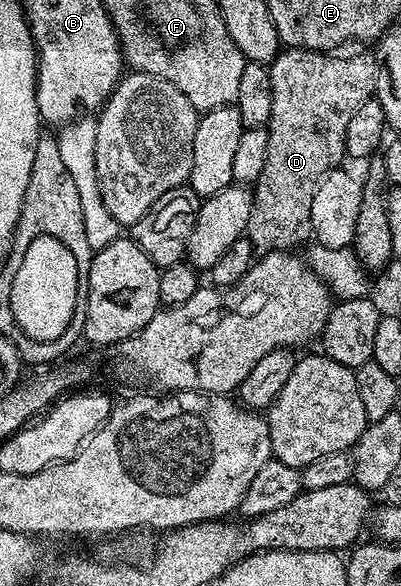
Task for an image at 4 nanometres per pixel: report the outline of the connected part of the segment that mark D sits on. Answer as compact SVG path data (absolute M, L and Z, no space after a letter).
M284 47L269 67L273 82L273 114L266 126L269 154L265 154L265 170L261 170L259 179L253 185L249 226L245 233L252 249L259 254L289 252L298 249L298 244L306 245L312 239L311 215L315 192L323 177L338 169L339 159L344 159L347 150L345 130L349 130L349 118L353 118L359 107L375 95L372 76L363 68L326 60L309 48Z

